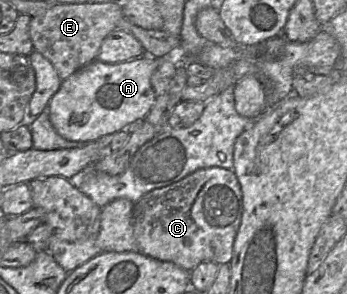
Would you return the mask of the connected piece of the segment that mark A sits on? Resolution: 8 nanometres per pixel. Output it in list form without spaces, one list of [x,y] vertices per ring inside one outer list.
[[[169,53],[154,59],[138,57],[120,63],[106,63],[96,59],[85,65],[65,79],[50,100],[47,109],[53,128],[67,140],[93,142],[106,135],[115,134],[135,121],[142,121],[156,100],[151,75],[164,61],[169,61]]]

